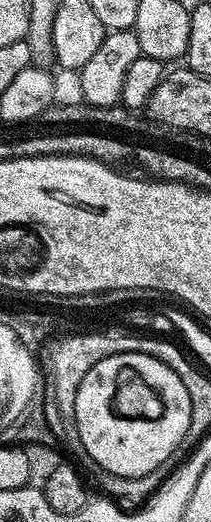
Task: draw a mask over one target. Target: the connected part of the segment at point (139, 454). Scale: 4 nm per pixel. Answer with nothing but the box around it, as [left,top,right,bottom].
[73,352,190,478]

